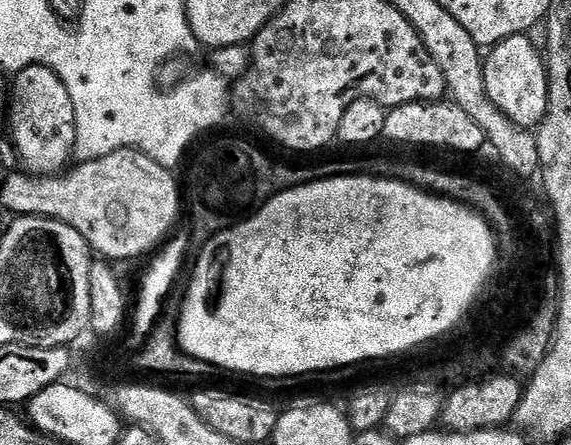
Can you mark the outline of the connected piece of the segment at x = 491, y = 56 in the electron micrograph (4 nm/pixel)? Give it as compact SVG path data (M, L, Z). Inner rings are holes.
M528 34L512 35L488 48L484 56L487 97L495 101L497 108L515 125L536 128L549 108L549 72L542 52L529 40Z

